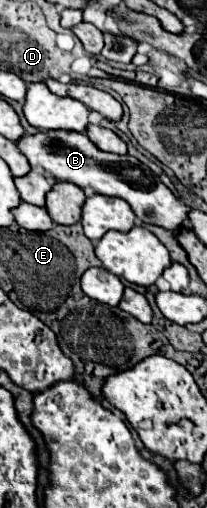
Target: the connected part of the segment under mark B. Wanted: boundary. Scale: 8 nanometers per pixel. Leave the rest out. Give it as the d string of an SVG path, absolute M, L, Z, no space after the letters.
M50 129L50 131L36 131L24 133L16 143L18 149L28 157L28 163L36 169L52 173L56 181L70 181L78 187L92 187L96 193L120 197L128 201L132 211L144 223L160 225L168 231L176 231L180 227L190 227L188 223L188 207L176 199L176 195L152 173L146 165L142 165L136 157L130 155L114 155L100 151L86 133L70 133L64 129Z

